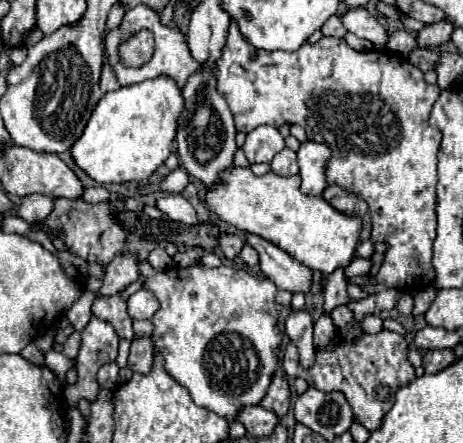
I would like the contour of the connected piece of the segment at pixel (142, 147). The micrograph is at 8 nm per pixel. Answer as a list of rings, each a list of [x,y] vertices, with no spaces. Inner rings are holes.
[[[156,77],[140,85],[110,91],[98,101],[84,133],[72,145],[72,159],[100,185],[148,181],[172,153],[176,121],[182,107],[180,87],[168,77]]]

